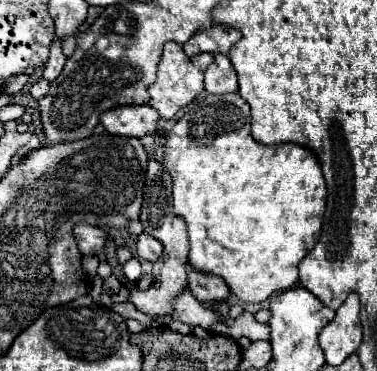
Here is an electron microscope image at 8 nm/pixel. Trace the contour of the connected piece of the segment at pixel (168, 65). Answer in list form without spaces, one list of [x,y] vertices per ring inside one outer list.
[[[166,42],[164,44],[164,54],[160,58],[158,64],[158,78],[156,82],[148,88],[150,92],[150,100],[148,104],[152,108],[158,110],[158,114],[162,118],[172,118],[180,108],[184,108],[186,104],[190,104],[204,88],[204,70],[208,68],[208,64],[212,62],[212,54],[196,54],[196,56],[186,56],[182,46],[176,42]]]

